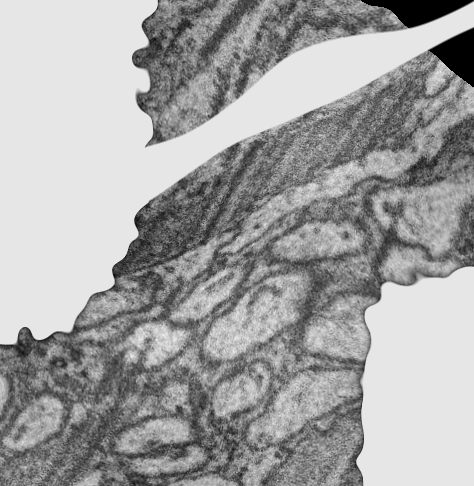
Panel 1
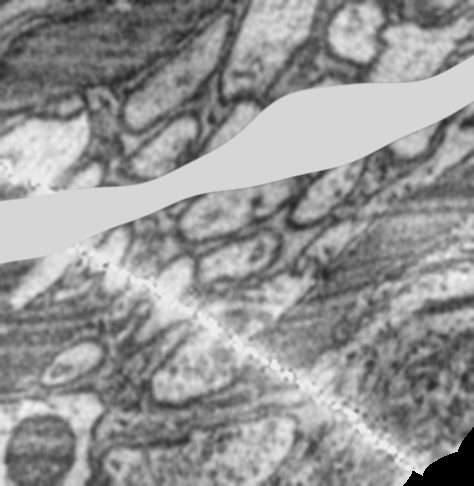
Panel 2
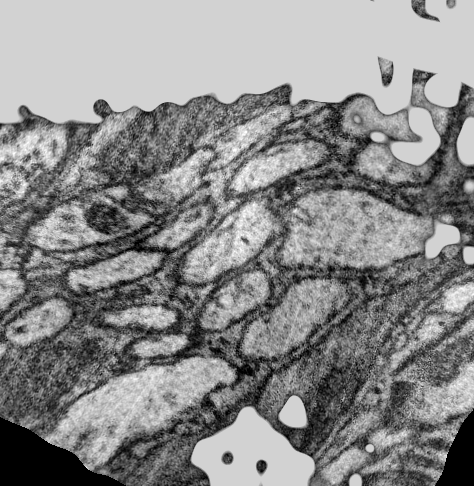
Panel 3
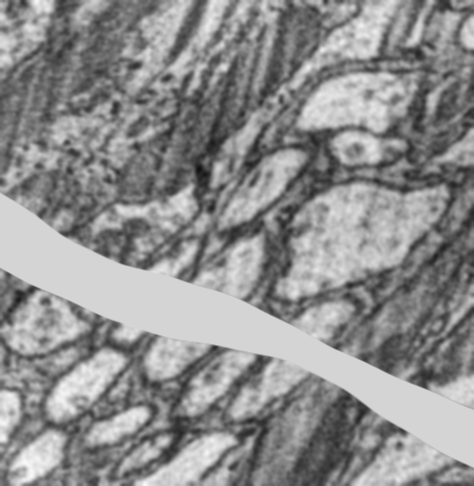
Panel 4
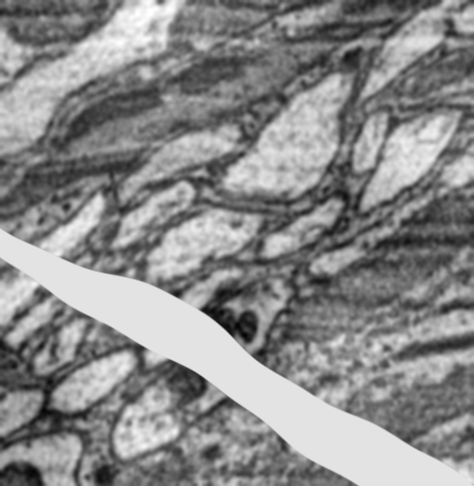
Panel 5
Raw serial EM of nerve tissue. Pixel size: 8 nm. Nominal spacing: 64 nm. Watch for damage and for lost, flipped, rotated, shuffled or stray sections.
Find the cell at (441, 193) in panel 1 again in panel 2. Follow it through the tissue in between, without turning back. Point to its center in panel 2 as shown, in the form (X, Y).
(412, 53)

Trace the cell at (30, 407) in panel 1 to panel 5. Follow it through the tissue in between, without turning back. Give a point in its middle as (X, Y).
(23, 404)

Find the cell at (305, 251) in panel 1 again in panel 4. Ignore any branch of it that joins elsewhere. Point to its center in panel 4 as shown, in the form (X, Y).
(270, 175)

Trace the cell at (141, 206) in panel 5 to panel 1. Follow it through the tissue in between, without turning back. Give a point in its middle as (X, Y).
(244, 387)

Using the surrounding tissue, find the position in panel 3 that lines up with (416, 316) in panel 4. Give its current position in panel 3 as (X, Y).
(382, 325)

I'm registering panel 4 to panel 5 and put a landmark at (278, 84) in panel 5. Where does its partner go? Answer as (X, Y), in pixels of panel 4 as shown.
(403, 281)

